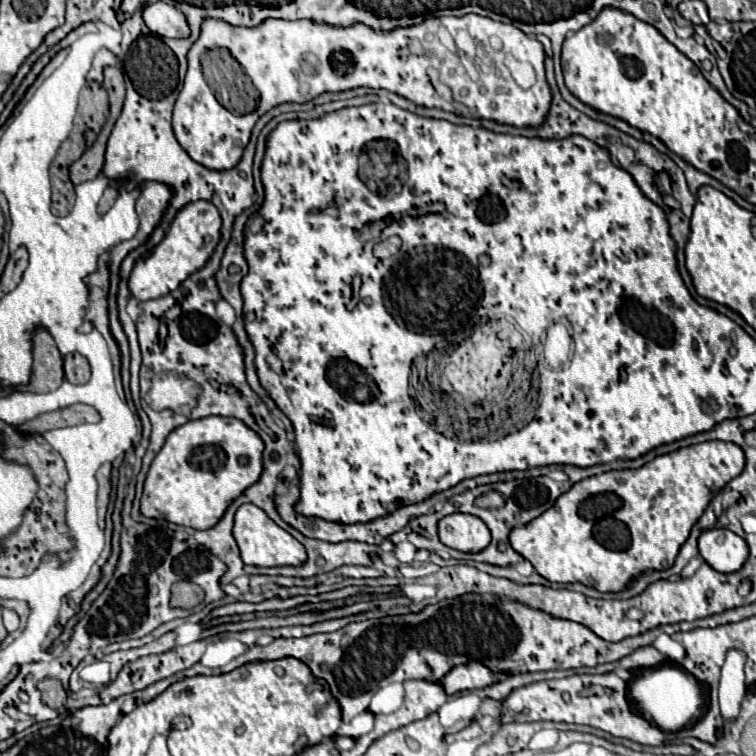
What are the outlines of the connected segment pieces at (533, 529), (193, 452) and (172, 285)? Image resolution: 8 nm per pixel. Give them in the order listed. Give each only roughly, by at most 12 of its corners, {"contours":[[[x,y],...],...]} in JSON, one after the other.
{"contours":[[[727,441],[573,483],[509,541],[553,583],[669,569]],[[233,417],[191,419],[155,455],[141,515],[217,525],[263,471]],[[211,201],[177,213],[129,275],[131,297],[175,291],[219,243]]]}

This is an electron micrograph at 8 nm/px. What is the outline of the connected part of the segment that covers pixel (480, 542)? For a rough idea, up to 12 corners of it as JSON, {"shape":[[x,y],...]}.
{"shape":[[469,513],[437,523],[441,543],[477,553],[491,543],[487,525]]}

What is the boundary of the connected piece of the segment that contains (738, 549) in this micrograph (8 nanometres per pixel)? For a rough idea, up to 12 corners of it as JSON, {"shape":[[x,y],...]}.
{"shape":[[729,529],[699,537],[701,557],[721,573],[739,571],[749,555]]}

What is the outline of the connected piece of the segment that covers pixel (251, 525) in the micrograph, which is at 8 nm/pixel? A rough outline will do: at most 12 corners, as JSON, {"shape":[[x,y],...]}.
{"shape":[[243,503],[233,537],[247,565],[301,565],[305,547]]}

